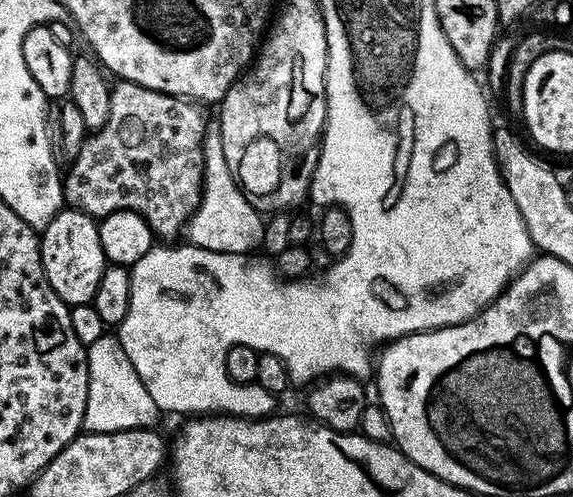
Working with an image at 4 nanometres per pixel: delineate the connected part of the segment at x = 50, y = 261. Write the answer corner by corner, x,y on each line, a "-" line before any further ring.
69,206
63,207
61,212
48,222
48,226
41,229
40,243
42,245
42,265
46,281
56,290
58,297
71,306
76,304
91,303
96,294
96,286
100,286
100,278
108,267
108,261
104,250
100,246
100,234
98,233
98,220
86,212
81,212

